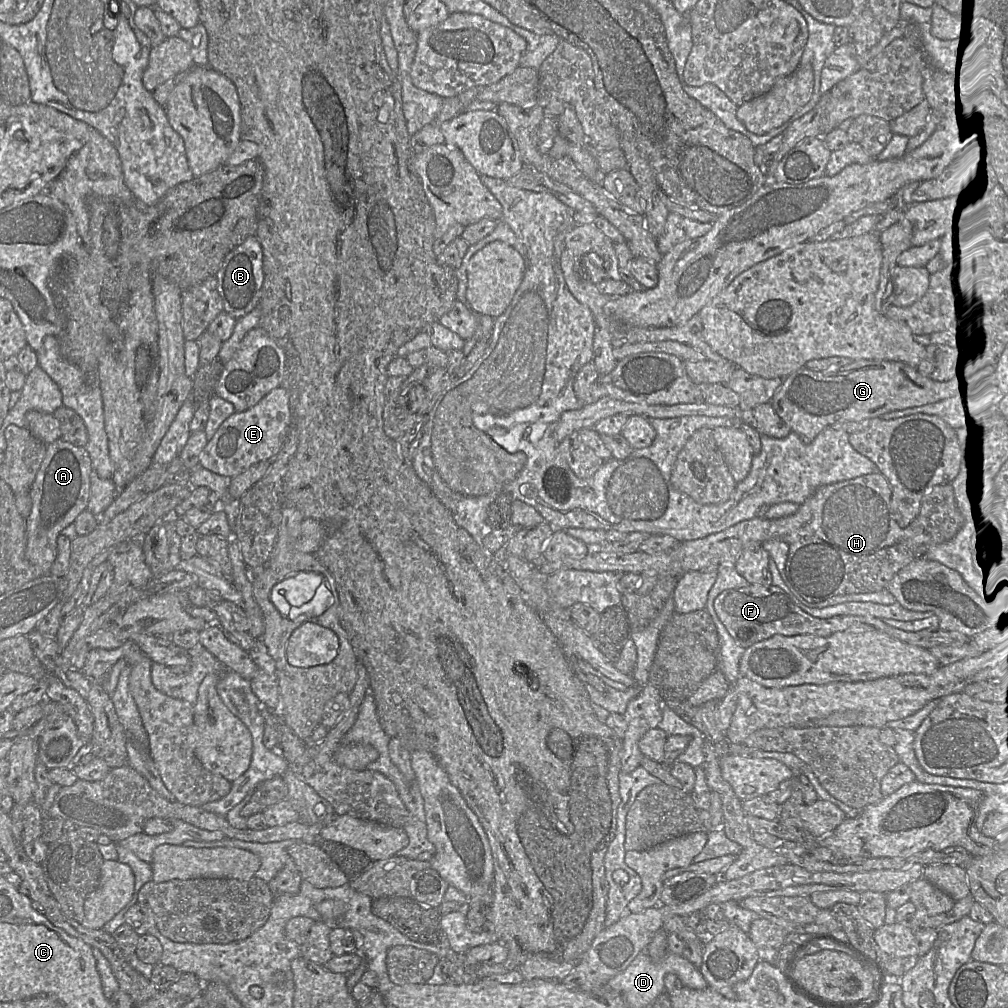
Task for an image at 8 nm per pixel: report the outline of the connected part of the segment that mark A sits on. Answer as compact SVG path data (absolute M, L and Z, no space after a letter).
M61 438L47 445L45 458L29 490L32 508L26 522L25 556L39 575L49 574L57 556L57 538L61 531L74 524L76 517L87 508L90 497L92 463L84 447Z

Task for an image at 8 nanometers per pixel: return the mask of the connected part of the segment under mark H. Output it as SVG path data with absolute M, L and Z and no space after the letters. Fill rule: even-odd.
M878 471L819 487L792 515L778 519L756 516L705 538L680 542L663 553L604 554L591 549L582 558L540 560L535 564L544 575L561 569L578 569L680 578L690 571L717 571L722 563L735 564L744 550L774 539L789 545L786 577L793 589L805 603L820 602L838 595L886 589L900 569L923 557L931 545L951 540L962 522L951 484L940 484L923 496L916 518L907 527L900 527L891 513L890 485Z

